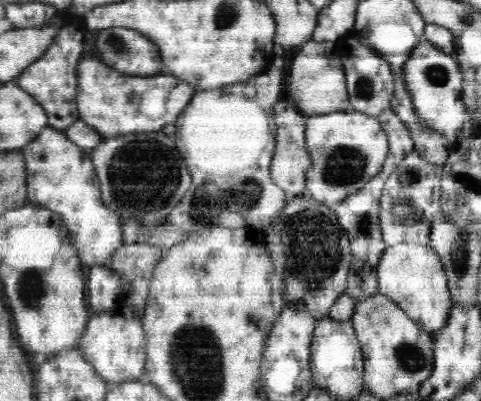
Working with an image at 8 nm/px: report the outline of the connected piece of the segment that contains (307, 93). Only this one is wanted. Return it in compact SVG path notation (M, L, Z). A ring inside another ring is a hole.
M313 41L302 44L301 50L293 58L289 72L289 97L295 102L298 111L307 118L319 114L331 113L335 109L350 110L346 73L341 60L333 54L333 41Z

